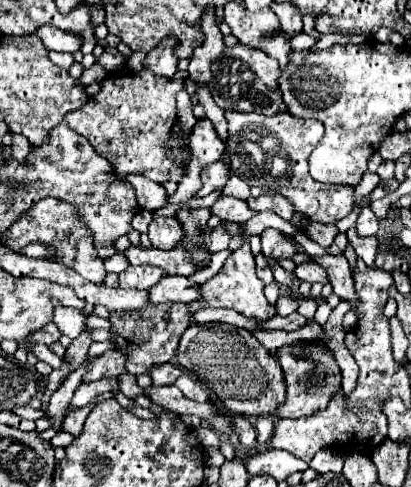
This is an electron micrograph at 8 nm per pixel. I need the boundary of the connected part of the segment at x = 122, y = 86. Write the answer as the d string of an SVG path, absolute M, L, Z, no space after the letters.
M148 70L110 76L104 80L102 90L96 96L92 96L86 106L66 114L64 122L78 134L86 136L88 142L94 146L94 150L98 150L98 154L102 154L110 160L116 178L126 178L130 174L138 174L138 176L150 178L152 182L180 182L186 176L186 166L176 164L176 160L172 156L174 150L170 146L166 146L166 142L170 136L170 128L176 120L176 94L184 88L186 88L186 80L158 78Z

